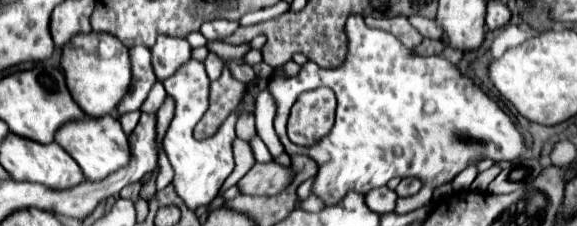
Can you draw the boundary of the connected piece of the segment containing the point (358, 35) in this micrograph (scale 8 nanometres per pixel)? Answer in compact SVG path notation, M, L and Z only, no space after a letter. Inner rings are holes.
M351 16L345 24L345 34L349 42L347 58L335 70L319 68L313 62L307 62L295 78L287 80L271 80L271 96L277 104L275 114L275 132L289 156L303 154L317 162L319 170L315 174L312 191L319 196L325 206L335 206L349 190L367 194L373 188L385 186L391 178L421 178L425 184L423 202L431 200L431 192L435 186L451 182L459 172L467 166L477 164L483 158L491 158L493 162L515 160L525 150L523 134L517 130L513 120L479 88L471 78L463 76L455 64L441 56L409 56L411 50L397 42L389 32L381 32L369 28L363 22L363 16ZM319 86L327 86L337 96L337 120L321 142L315 146L303 148L295 146L287 138L287 114L297 96L305 90L313 90Z

